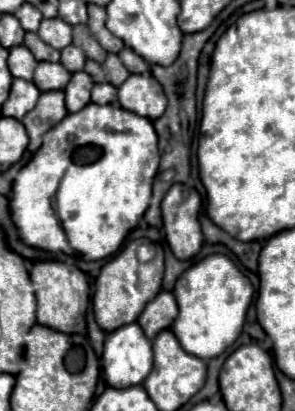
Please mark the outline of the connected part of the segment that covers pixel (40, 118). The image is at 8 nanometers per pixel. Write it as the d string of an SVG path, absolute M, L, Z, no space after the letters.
M62 90L60 92L42 92L36 108L32 112L28 112L28 116L24 116L24 120L22 120L22 124L26 126L28 136L30 136L28 150L36 152L36 148L40 148L40 144L42 144L44 132L48 132L48 128L54 128L66 114L68 112L64 108Z

